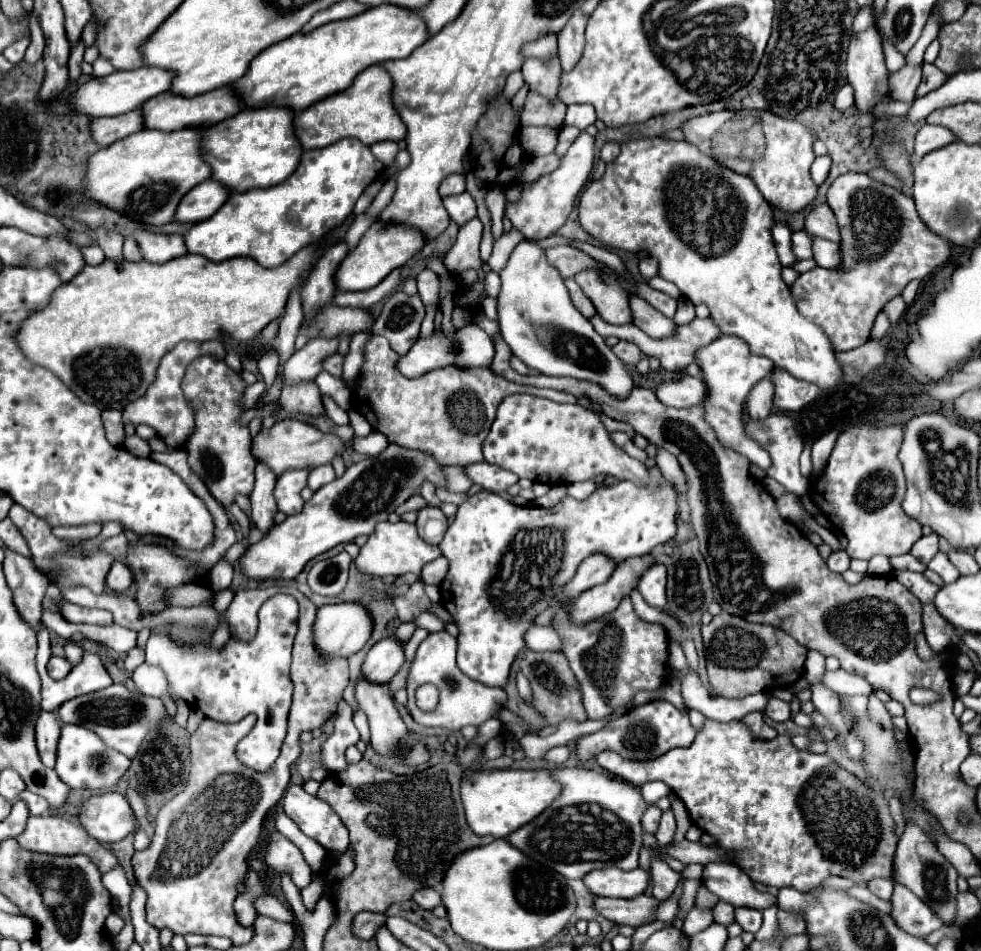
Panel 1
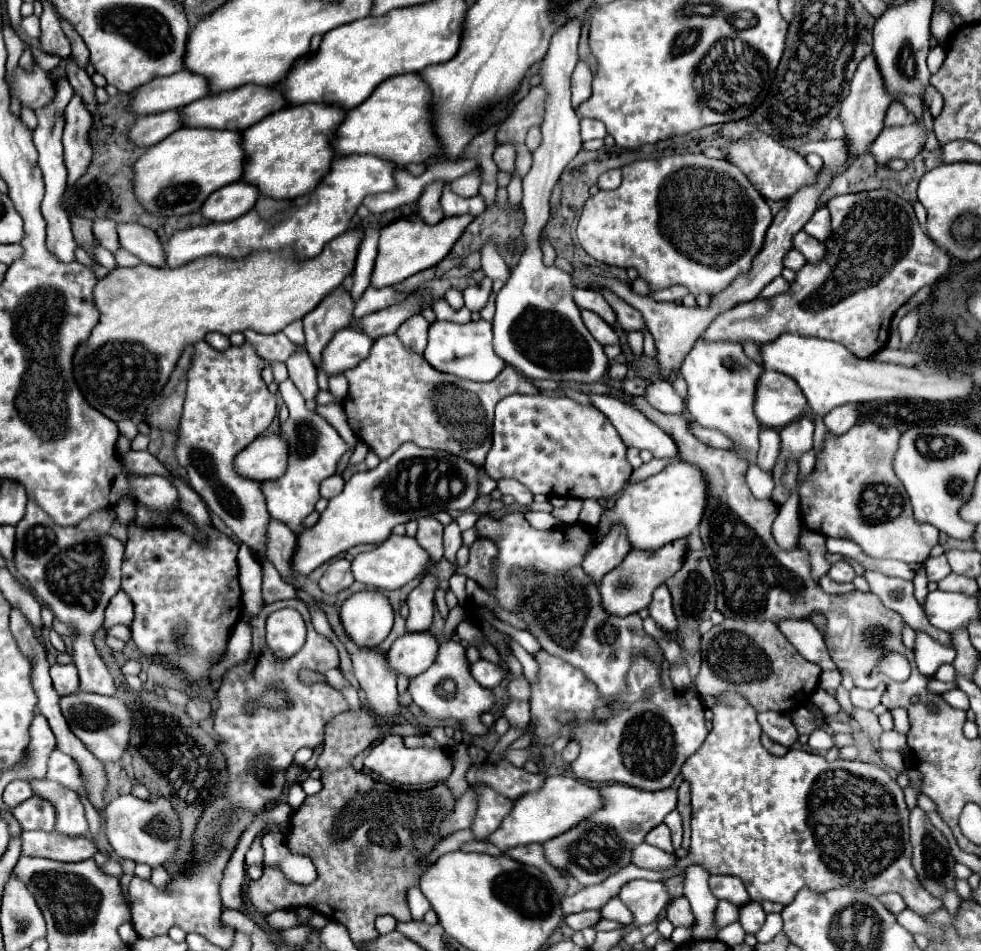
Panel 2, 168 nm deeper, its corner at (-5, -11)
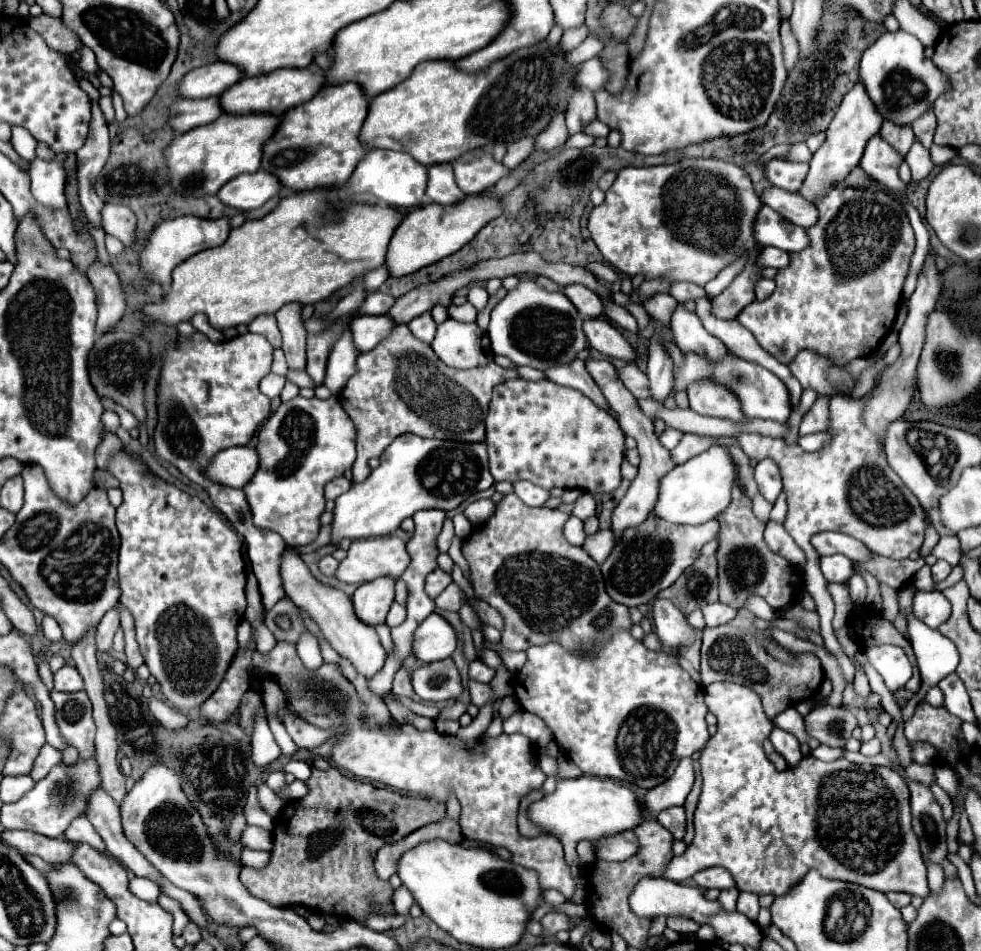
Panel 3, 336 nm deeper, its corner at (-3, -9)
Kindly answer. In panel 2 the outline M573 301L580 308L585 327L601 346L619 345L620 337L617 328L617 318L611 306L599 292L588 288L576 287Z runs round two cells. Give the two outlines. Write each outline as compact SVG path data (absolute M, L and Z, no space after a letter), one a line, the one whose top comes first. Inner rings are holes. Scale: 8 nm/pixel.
M576 287L573 292L573 301L580 309L590 310L599 315L607 324L612 327L617 326L617 318L611 306L605 301L605 298L599 292L588 288Z
M580 309L581 317L585 327L601 346L619 345L620 337L617 328L607 324L599 315L590 310Z

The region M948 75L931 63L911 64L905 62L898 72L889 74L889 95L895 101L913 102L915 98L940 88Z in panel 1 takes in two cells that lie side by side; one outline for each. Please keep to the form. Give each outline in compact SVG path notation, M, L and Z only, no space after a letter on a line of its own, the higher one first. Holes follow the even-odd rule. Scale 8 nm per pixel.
M905 62L898 72L889 74L889 95L895 101L915 101L915 92L923 76L921 64Z
M924 62L922 66L923 76L921 83L918 85L917 92L915 92L915 98L924 97L924 95L934 91L934 89L940 88L949 78L948 75L943 73L941 69L938 69L936 65Z

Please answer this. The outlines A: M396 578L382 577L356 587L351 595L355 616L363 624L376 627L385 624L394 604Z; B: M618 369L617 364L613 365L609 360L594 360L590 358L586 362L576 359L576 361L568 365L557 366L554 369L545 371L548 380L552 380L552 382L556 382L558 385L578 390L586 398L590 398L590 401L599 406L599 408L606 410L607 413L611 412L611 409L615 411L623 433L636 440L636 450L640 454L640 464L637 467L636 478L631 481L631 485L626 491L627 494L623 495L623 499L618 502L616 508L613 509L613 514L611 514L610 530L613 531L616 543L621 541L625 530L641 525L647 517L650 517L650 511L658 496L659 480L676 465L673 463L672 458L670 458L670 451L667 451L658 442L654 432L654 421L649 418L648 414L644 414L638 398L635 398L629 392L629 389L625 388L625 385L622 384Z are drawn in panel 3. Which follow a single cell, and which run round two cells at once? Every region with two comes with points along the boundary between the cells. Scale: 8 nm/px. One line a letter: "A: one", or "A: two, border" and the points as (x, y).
A: one
B: two, border (585, 362), (588, 373), (611, 408)

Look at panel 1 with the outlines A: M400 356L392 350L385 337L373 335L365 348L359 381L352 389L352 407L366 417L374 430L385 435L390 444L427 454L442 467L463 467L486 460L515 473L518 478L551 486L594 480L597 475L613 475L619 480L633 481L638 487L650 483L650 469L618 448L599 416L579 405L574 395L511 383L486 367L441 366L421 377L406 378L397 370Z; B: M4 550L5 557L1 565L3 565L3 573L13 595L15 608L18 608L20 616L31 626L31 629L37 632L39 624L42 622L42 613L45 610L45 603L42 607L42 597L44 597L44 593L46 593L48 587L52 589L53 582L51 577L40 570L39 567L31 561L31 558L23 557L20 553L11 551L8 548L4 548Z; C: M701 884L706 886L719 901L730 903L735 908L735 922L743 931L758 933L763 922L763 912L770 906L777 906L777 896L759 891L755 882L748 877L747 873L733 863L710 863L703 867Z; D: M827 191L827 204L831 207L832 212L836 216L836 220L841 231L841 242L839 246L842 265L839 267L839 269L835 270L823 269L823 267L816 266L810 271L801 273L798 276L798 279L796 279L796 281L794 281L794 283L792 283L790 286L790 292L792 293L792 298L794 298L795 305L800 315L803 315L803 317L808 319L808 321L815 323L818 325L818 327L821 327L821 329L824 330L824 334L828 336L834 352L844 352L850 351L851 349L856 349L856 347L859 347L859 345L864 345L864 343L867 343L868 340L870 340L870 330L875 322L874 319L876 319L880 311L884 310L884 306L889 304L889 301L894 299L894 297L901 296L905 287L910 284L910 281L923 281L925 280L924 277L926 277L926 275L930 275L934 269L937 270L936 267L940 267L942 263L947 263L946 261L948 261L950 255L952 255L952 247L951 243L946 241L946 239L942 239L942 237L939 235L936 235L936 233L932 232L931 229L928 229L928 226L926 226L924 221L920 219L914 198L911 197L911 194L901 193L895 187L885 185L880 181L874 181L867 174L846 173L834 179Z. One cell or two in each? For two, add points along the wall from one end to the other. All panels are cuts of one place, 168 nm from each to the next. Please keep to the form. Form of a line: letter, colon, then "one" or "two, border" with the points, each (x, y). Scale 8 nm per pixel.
A: two, border (577, 404), (556, 402), (527, 393), (510, 394), (497, 406), (483, 441), (485, 459)
B: one
C: two, border (735, 908), (745, 906), (756, 908), (762, 912)
D: one

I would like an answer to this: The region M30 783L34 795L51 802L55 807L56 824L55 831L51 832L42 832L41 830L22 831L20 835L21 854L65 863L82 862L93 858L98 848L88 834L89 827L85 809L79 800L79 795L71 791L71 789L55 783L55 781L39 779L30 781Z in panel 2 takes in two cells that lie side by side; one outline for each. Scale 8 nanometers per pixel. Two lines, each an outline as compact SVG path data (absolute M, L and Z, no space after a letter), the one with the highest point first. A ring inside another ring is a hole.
M30 781L34 795L53 804L56 810L55 831L65 836L89 836L85 809L79 795L55 781Z
M22 831L20 840L23 856L65 863L82 862L98 851L90 836L65 836L57 831Z

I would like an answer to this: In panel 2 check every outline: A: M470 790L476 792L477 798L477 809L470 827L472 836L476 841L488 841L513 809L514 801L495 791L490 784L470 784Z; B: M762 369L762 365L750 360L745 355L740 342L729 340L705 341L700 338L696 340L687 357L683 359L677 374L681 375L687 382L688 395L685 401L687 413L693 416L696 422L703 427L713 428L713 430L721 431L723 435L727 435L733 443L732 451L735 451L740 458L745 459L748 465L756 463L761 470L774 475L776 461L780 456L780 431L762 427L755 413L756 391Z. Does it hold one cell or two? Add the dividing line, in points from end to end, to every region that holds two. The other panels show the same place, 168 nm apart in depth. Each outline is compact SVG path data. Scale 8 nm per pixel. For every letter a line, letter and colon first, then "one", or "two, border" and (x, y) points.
A: one
B: two, border (762, 427), (758, 434), (759, 446), (756, 451), (756, 462)

